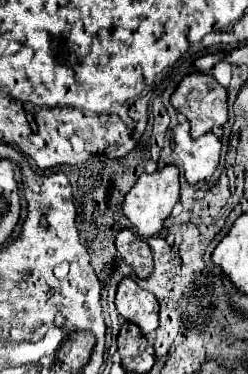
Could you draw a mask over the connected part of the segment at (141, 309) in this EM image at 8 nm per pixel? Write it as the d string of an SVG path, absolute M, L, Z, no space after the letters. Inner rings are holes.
M131 276L121 280L117 288L115 304L117 304L117 312L125 316L129 322L137 324L143 330L143 334L149 334L151 330L157 328L159 302L151 292L137 286L137 282Z

